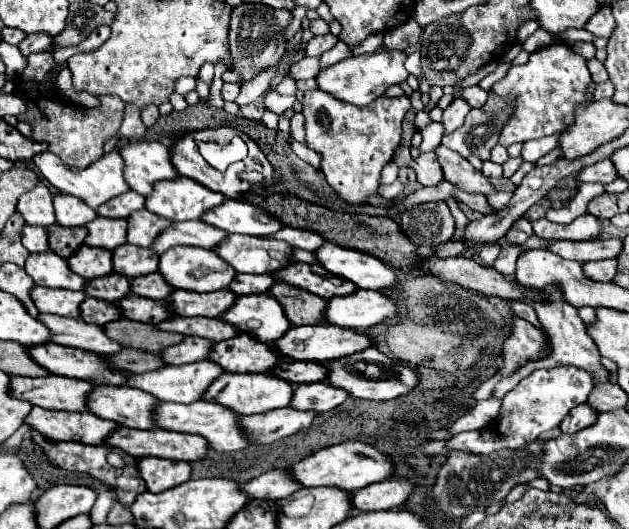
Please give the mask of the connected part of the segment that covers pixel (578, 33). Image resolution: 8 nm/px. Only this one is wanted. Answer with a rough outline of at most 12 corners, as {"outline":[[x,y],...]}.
{"outline":[[569,28],[556,37],[566,43],[593,42],[584,28]]}

